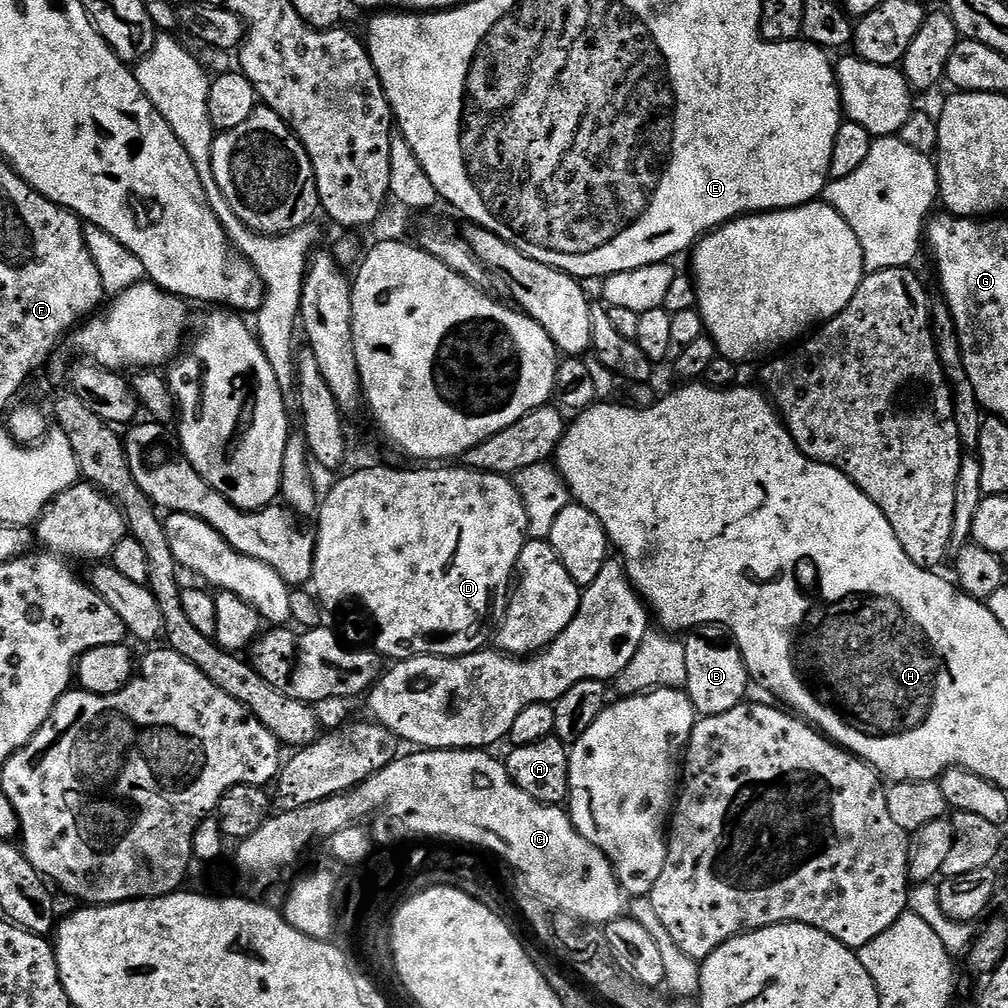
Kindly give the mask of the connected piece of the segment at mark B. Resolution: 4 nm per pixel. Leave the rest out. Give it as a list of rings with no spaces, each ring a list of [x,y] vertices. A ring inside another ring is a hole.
[[[692,634],[689,635],[692,636],[689,640],[683,641],[686,650],[686,682],[684,688],[688,693],[690,702],[696,707],[700,716],[726,714],[726,710],[734,710],[734,706],[745,703],[747,696],[744,695],[748,692],[748,684],[750,685],[748,667],[735,643],[715,644],[714,641],[707,640],[706,637],[700,635],[704,634]]]

